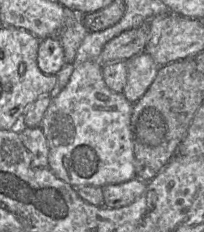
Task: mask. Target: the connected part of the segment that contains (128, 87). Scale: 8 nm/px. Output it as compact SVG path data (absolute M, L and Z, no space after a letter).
M144 51L126 62L128 68L127 82L122 93L134 104L147 92L161 66L154 61L150 54Z

